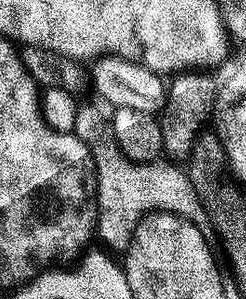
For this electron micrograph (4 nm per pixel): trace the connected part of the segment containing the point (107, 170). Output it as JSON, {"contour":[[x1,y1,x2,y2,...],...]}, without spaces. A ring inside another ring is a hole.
{"contour":[[102,140,92,147,95,177,98,184,96,233,99,238,119,252,126,251,132,232,149,212,175,213,208,231,210,220,192,180,183,171,162,161,133,163,113,140]]}

